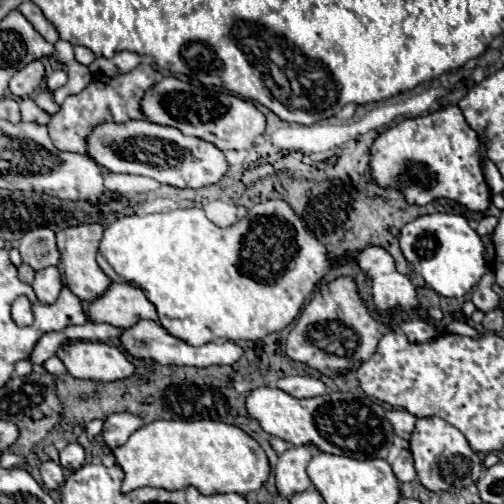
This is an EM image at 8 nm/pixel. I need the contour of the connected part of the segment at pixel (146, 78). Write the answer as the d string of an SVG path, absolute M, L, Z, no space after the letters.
M142 63L134 71L116 75L116 77L96 75L84 91L66 97L64 103L60 105L60 111L56 115L52 115L52 119L48 123L48 131L50 131L54 147L60 151L84 153L84 151L88 151L88 135L94 131L96 125L144 119L142 99L144 99L146 91L150 91L156 85L156 81L158 81L158 73L148 63Z

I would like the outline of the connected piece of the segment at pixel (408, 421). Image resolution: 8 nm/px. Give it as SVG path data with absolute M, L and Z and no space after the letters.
M394 409L394 411L388 411L388 419L392 421L394 425L394 433L406 441L412 439L412 433L414 433L414 423L416 423L416 417L410 415L408 411L404 409Z

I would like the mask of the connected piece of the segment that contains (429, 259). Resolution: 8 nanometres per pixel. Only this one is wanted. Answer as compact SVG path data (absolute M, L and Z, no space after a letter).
M432 213L432 215L424 215L424 217L414 219L412 223L404 225L404 229L400 233L400 249L406 257L406 261L412 265L412 269L424 277L426 285L444 297L466 295L478 283L478 279L488 271L488 267L484 263L484 243L462 215Z

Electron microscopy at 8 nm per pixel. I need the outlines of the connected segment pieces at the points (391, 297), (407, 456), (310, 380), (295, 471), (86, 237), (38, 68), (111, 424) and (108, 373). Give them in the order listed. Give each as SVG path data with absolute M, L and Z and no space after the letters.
M368 247L360 253L356 253L358 257L358 265L368 273L372 275L372 295L374 295L374 303L380 311L388 311L388 309L410 309L410 307L416 307L418 305L418 299L416 299L416 287L410 283L408 277L400 275L394 267L394 259L390 257L388 251L384 251L382 247Z
M402 451L398 455L398 459L392 463L392 471L402 483L414 481L416 479L416 471L414 471L414 463L412 463L412 453L410 451Z
M308 375L278 379L276 387L286 391L292 397L298 397L298 399L302 399L302 397L318 397L318 395L324 395L328 391L328 387L320 379L314 379L314 377L308 377Z
M290 447L278 457L276 463L276 489L282 497L290 499L292 495L312 489L312 483L306 475L306 465L312 457L312 447Z
M91 223L66 227L66 229L56 233L56 245L58 245L58 251L60 251L58 269L60 269L60 275L62 275L62 285L68 287L82 301L94 301L110 285L110 279L96 265L96 253L98 253L98 245L100 245L100 239L102 239L102 231L104 231L104 227L100 223Z
M42 61L28 63L22 71L18 71L10 79L10 91L12 91L12 95L16 95L16 97L30 97L38 89L42 77L44 77L44 65L42 65Z
M114 413L114 415L110 415L104 421L104 431L102 431L104 443L110 449L114 449L114 447L122 445L142 425L144 423L142 423L142 419L138 415L132 415L132 413Z
M68 341L58 347L56 355L78 379L116 381L134 373L134 365L126 353L100 341Z

